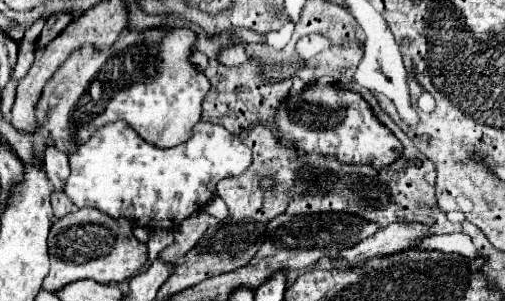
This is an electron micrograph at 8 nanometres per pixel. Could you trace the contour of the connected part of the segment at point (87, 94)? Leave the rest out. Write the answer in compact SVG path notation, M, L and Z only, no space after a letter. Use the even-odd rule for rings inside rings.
M153 29L143 33L123 31L115 41L115 45L103 53L91 49L89 45L75 51L45 85L45 91L37 105L37 119L41 127L35 131L35 141L37 141L35 155L43 159L47 135L55 139L55 145L61 151L73 153L85 139L89 139L89 135L95 133L97 127L119 119L125 119L145 141L155 143L157 147L165 149L185 143L185 139L191 137L193 125L201 117L201 103L211 87L207 77L195 71L195 67L189 63L193 41L195 41L195 33L189 29L175 29L175 31Z

